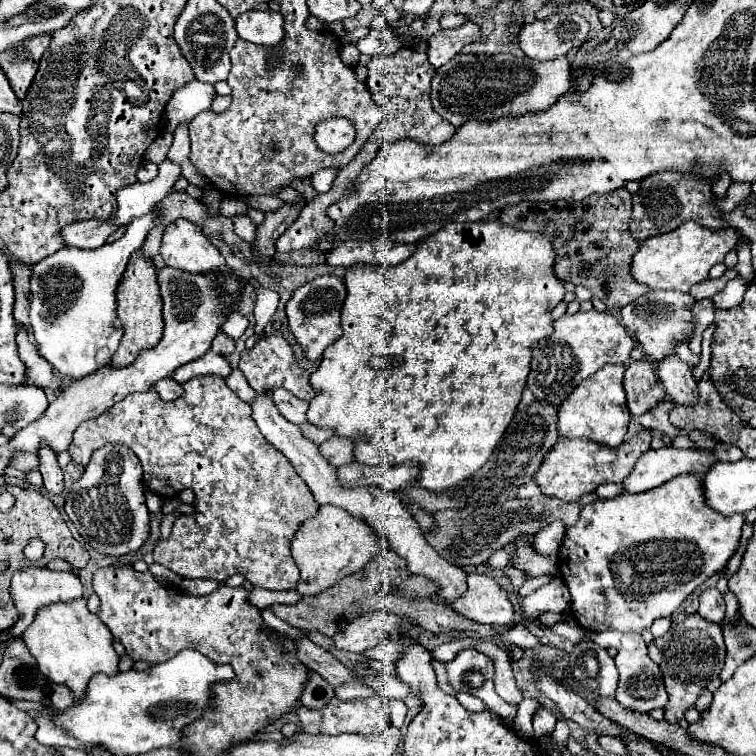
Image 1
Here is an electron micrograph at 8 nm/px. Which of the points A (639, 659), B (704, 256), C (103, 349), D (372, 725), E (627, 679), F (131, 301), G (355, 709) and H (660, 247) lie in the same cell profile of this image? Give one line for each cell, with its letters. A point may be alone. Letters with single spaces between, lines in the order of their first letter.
A E
B H
C
D G
F

